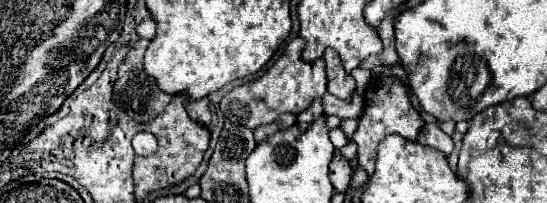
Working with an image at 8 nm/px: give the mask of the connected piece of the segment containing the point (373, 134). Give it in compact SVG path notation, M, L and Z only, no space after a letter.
M372 75L366 91L364 91L364 111L358 117L358 129L352 137L358 145L358 163L368 171L368 175L374 173L374 161L376 161L376 147L386 135L402 135L408 141L416 141L416 135L420 127L424 125L422 117L416 113L416 109L410 103L406 85L392 75Z

